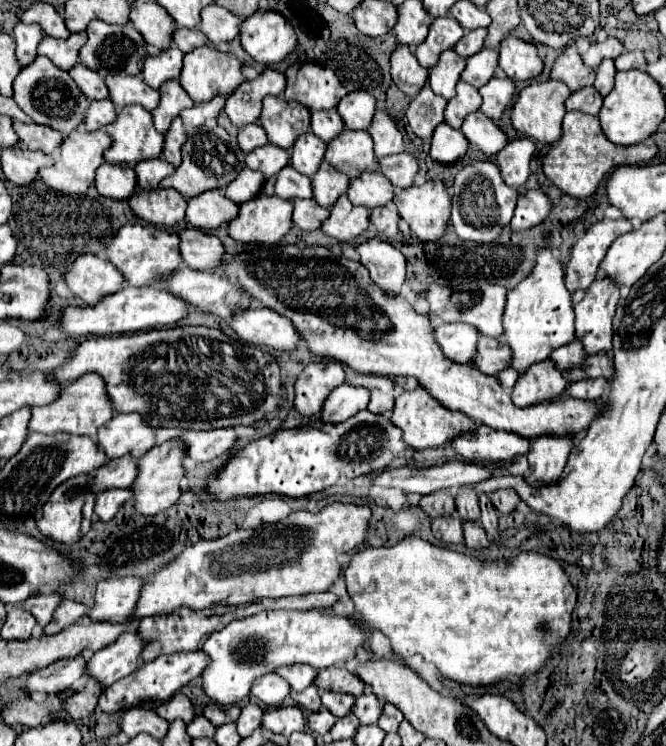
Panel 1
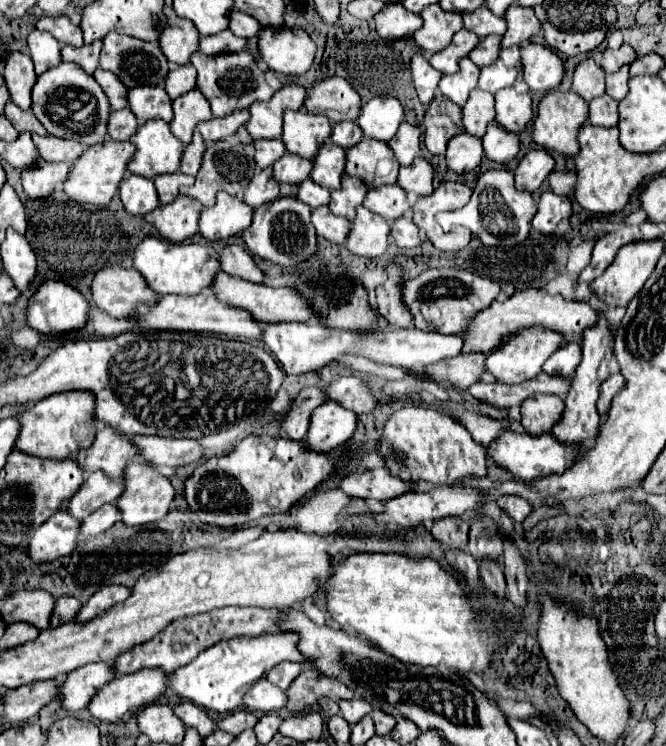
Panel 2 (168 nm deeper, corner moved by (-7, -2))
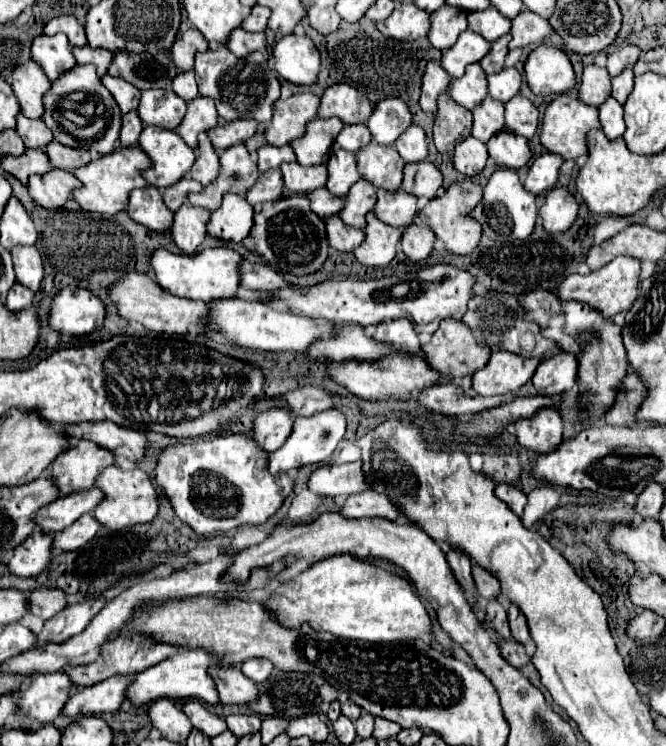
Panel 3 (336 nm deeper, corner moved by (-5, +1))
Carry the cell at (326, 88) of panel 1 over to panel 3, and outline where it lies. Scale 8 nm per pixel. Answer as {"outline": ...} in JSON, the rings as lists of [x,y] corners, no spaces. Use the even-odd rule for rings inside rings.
{"outline":[[[334,84],[320,98],[320,118],[340,118],[344,124],[360,124],[370,116],[372,104],[350,84]]]}

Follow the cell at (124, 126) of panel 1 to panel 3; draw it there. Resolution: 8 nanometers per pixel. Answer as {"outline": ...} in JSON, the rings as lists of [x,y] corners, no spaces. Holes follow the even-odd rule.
{"outline":[[[146,126],[138,144],[152,160],[152,166],[142,176],[160,190],[184,178],[196,160],[194,150],[174,130]]]}

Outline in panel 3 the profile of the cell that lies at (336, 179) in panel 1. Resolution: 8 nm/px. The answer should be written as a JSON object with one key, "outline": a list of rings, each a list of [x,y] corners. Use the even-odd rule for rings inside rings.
{"outline":[[[360,178],[342,200],[344,200],[344,208],[342,208],[342,214],[338,214],[338,216],[348,226],[364,228],[366,226],[364,214],[370,212],[372,206],[376,204],[376,188],[368,180]]]}

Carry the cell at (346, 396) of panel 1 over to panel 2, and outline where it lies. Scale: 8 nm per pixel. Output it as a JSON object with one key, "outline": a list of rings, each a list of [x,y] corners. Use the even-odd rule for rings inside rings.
{"outline":[[[322,403],[310,415],[306,447],[314,453],[330,453],[346,443],[356,429],[356,413],[344,411],[336,403]]]}

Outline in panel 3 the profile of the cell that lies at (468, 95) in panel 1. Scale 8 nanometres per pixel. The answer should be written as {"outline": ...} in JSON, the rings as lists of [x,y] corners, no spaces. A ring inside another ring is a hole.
{"outline":[[[486,98],[482,100],[482,104],[478,104],[474,110],[474,124],[472,124],[472,136],[488,142],[490,136],[498,134],[504,130],[504,104],[494,100],[494,98]]]}

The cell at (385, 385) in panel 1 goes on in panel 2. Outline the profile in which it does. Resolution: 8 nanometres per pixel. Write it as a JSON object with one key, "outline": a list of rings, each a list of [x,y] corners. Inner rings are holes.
{"outline":[[[340,377],[340,379],[332,381],[326,387],[324,395],[326,395],[326,401],[334,401],[334,403],[342,405],[344,409],[354,411],[356,415],[368,413],[376,407],[372,393],[368,391],[366,383],[358,377]]]}

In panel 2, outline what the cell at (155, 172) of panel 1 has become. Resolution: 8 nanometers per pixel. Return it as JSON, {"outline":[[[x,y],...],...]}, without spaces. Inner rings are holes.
{"outline":[[[178,171],[174,175],[160,175],[160,179],[154,179],[154,183],[156,183],[156,191],[158,191],[158,197],[160,197],[162,205],[168,205],[178,197],[178,189],[182,185],[192,185],[194,183],[194,177],[188,177],[188,175]]]}

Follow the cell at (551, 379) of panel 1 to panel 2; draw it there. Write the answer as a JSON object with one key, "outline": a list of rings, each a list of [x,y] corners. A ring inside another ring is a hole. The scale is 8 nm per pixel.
{"outline":[[[532,395],[522,403],[522,425],[530,435],[550,433],[560,421],[564,401],[556,395]]]}

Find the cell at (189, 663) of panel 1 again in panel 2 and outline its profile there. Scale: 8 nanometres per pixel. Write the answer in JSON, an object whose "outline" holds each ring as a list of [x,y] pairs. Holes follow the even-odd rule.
{"outline":[[[144,669],[130,675],[120,675],[92,695],[88,711],[94,719],[116,723],[126,711],[136,713],[144,705],[156,701],[164,691],[162,671]]]}

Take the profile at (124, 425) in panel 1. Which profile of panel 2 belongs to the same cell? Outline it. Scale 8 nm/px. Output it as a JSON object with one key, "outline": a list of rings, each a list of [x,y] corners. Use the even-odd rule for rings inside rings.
{"outline":[[[98,427],[94,443],[78,453],[78,465],[86,471],[104,471],[110,479],[118,479],[124,475],[124,467],[136,455],[136,447],[128,443],[126,435],[118,435],[112,427]]]}

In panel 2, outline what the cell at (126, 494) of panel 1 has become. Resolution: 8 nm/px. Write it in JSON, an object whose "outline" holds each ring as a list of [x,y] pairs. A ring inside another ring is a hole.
{"outline":[[[104,505],[98,511],[94,511],[90,517],[82,519],[80,531],[86,537],[94,537],[94,535],[100,535],[106,529],[110,529],[116,521],[120,521],[120,511],[116,511],[114,505]]]}

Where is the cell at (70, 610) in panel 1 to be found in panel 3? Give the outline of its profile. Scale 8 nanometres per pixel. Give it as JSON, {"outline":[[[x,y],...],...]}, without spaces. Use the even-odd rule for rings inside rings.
{"outline":[[[40,586],[30,594],[30,612],[36,614],[42,620],[50,620],[50,616],[56,616],[66,608],[66,592],[58,588],[46,588]]]}

